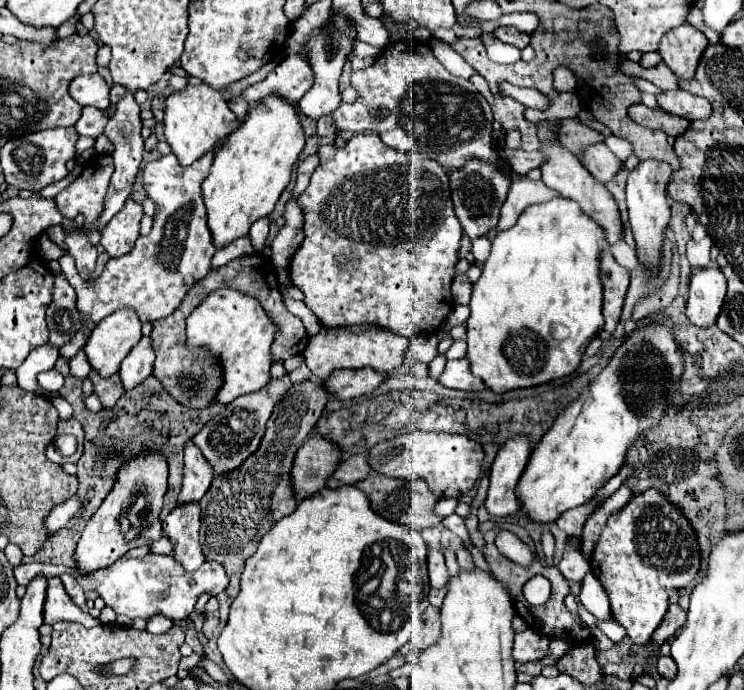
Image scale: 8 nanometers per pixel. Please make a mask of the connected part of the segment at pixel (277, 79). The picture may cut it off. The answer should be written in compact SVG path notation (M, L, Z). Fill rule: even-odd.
M304 53L288 55L264 81L250 85L244 91L244 97L250 101L250 105L256 105L266 95L280 93L284 99L296 103L302 99L302 95L314 85L314 71Z

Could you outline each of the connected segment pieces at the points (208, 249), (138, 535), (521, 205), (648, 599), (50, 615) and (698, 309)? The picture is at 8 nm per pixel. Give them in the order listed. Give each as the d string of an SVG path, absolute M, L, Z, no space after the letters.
M216 149L208 151L198 161L184 167L176 159L176 155L170 153L146 165L142 173L144 187L150 199L158 205L152 231L146 237L138 237L134 249L128 255L110 259L94 287L80 279L72 263L72 255L64 253L60 257L60 267L68 283L74 285L78 293L78 311L82 317L82 329L78 331L74 341L70 341L70 345L64 345L60 349L62 359L72 359L78 353L78 349L84 345L84 341L88 339L90 329L98 321L102 321L104 317L108 317L110 313L122 307L130 305L138 313L140 321L156 321L170 315L172 309L180 305L184 293L188 293L188 289L208 273L210 259L216 251L216 245L212 241L212 233L206 223L206 207L202 201L202 181L210 173L214 155L216 155Z
M144 449L120 465L116 481L100 509L88 519L86 529L76 547L76 563L80 571L108 567L132 547L152 545L162 537L160 511L168 489L168 459L162 449Z
M519 175L517 179L512 181L512 185L508 191L507 199L502 207L502 217L498 223L496 231L488 233L488 239L492 239L498 231L510 229L518 215L526 209L526 207L534 204L546 203L552 197L558 197L552 189L548 189L542 181L534 181L527 178L526 175Z
M652 487L608 517L590 567L610 597L612 619L628 631L634 645L644 645L666 615L668 591L688 587L698 577L700 545L682 509Z
M60 577L48 579L48 591L46 591L46 605L44 605L44 621L48 625L54 625L58 621L78 621L84 627L96 627L100 625L98 619L84 613L72 597L66 593Z
M702 267L690 275L686 315L698 325L714 325L726 295L726 277L718 267Z

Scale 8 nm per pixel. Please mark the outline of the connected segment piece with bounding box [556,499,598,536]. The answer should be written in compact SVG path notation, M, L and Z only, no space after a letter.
M592 499L585 505L566 511L557 519L556 524L569 536L580 536L584 523L597 507L595 500Z

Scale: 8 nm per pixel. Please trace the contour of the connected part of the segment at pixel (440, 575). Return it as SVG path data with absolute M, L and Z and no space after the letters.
M440 549L428 551L428 575L432 587L444 587L448 581L448 569L444 565L444 555Z

